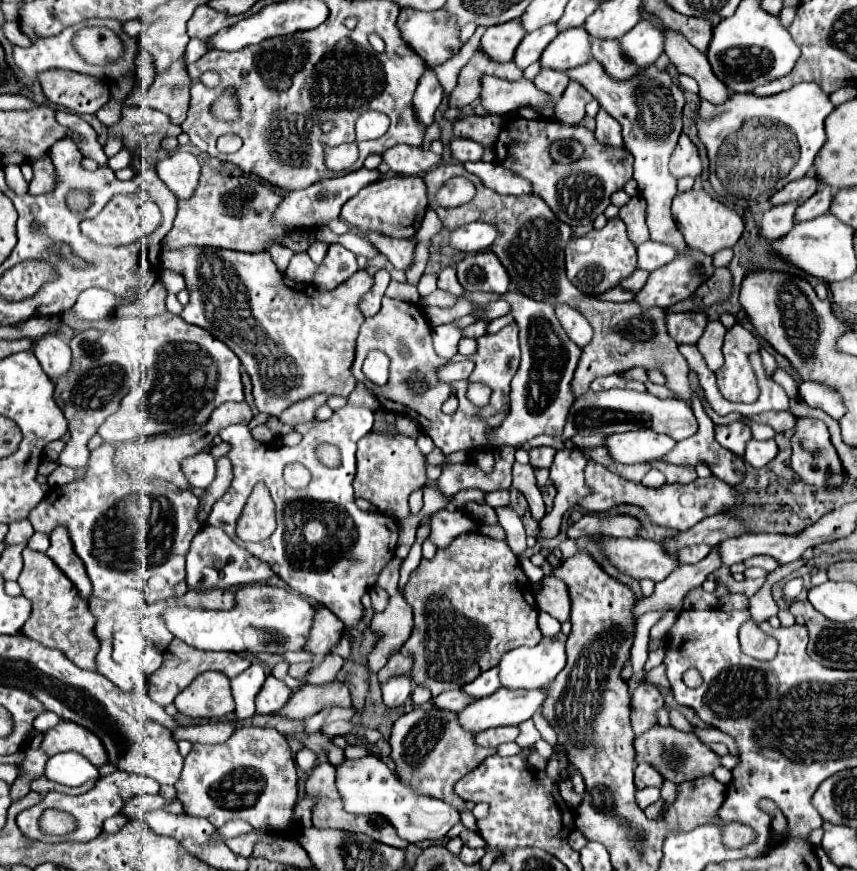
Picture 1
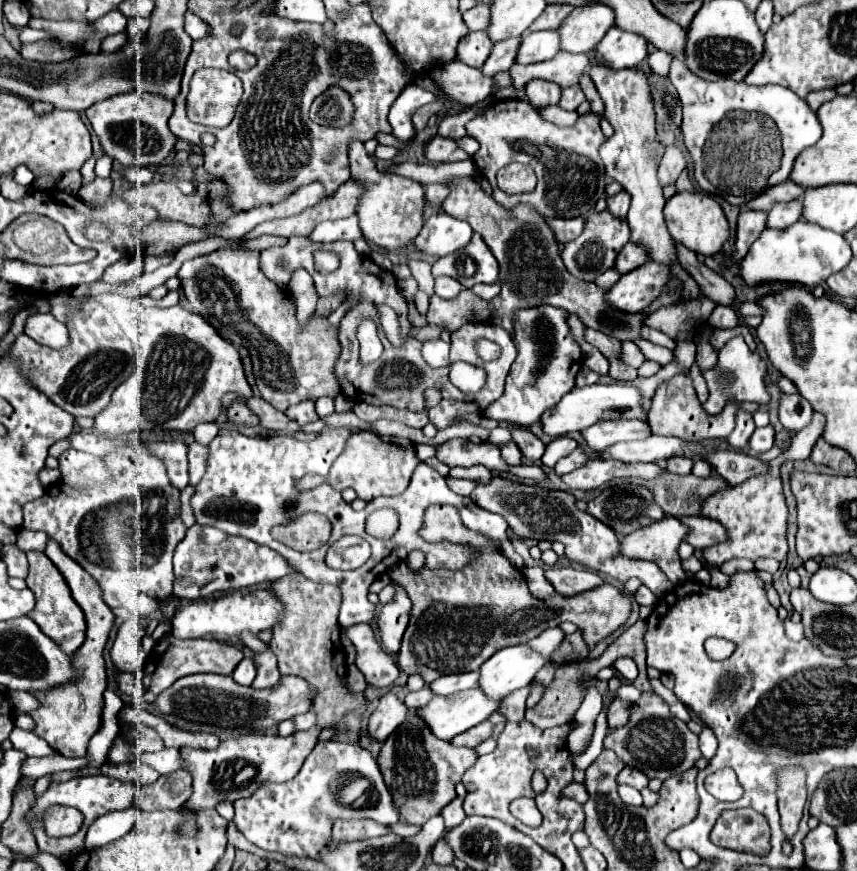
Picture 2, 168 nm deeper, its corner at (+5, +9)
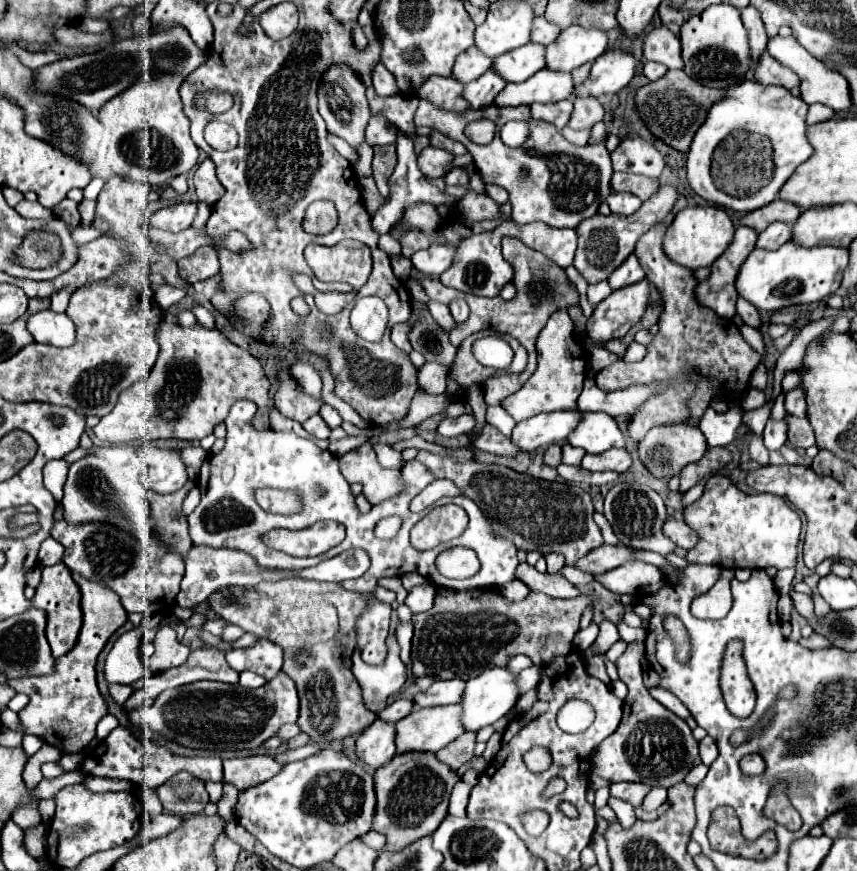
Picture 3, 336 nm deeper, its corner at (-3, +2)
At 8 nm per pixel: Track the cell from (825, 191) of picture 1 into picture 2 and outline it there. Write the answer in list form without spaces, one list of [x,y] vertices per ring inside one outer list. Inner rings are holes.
[[[782,202],[776,204],[770,212],[768,212],[768,228],[778,228],[782,230],[784,226],[792,226],[794,222],[798,222],[802,218],[802,202]]]

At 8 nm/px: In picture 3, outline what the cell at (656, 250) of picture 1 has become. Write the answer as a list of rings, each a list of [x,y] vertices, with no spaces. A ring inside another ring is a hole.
[[[634,253],[628,257],[628,261],[624,261],[624,265],[620,265],[620,269],[616,269],[616,273],[612,273],[612,277],[608,277],[608,285],[612,289],[622,289],[628,287],[640,279],[644,279],[644,269],[640,267],[638,259],[634,257]]]

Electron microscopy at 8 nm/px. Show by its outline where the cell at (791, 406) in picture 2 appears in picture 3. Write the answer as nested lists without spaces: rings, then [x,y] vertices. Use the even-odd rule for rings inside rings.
[[[802,385],[786,393],[786,411],[796,417],[806,417],[806,393]]]

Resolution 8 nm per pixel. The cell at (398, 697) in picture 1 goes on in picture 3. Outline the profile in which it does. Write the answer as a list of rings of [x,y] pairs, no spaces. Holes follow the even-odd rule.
[[[376,719],[368,729],[362,731],[362,735],[356,739],[356,755],[360,761],[364,761],[368,767],[378,769],[384,763],[388,763],[394,753],[396,753],[396,745],[394,745],[394,725],[392,723],[384,723],[380,719]]]

